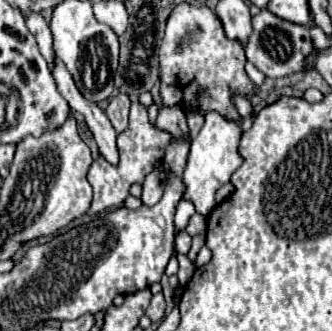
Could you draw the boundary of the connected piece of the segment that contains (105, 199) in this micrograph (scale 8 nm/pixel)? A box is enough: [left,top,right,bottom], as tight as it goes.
[88,103,172,213]

